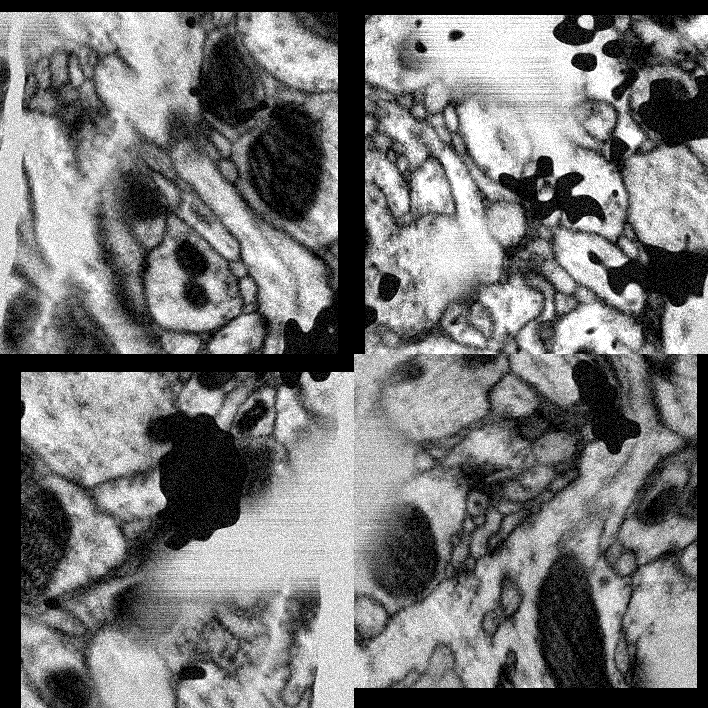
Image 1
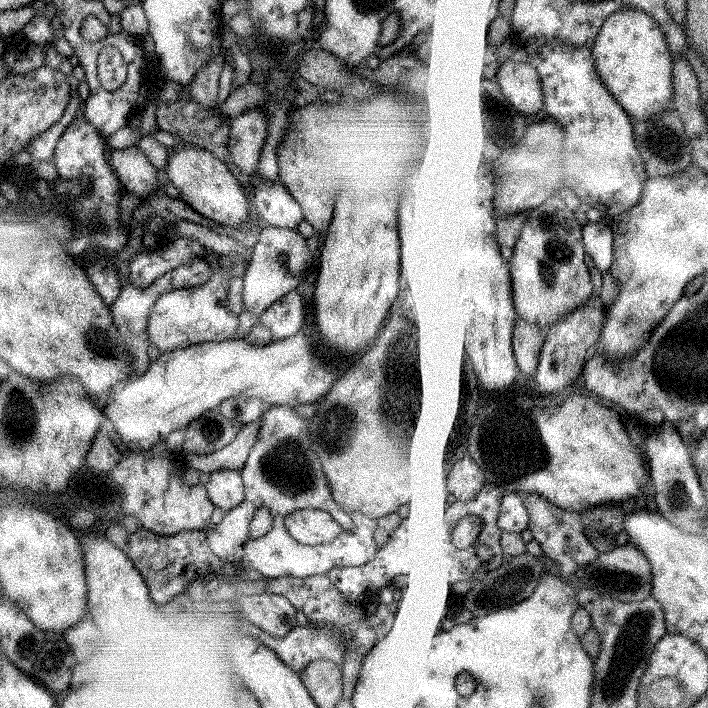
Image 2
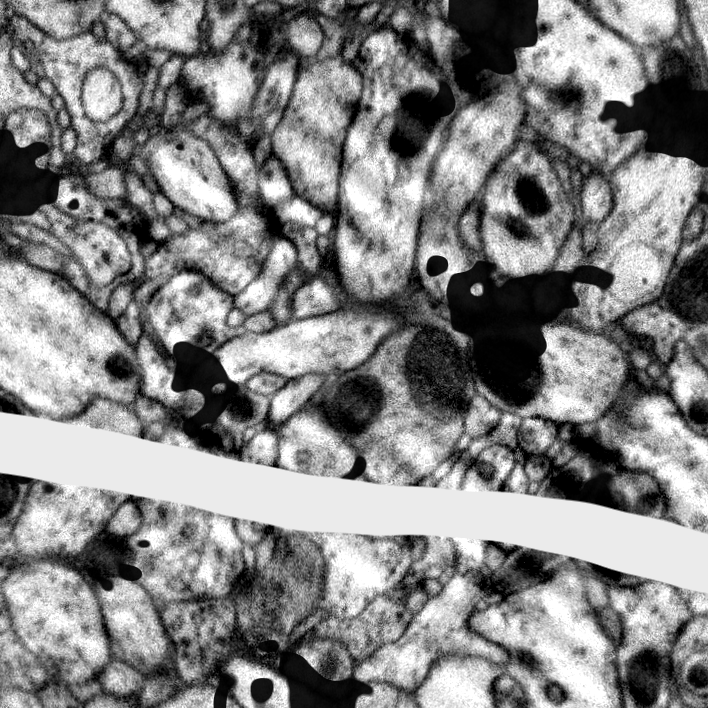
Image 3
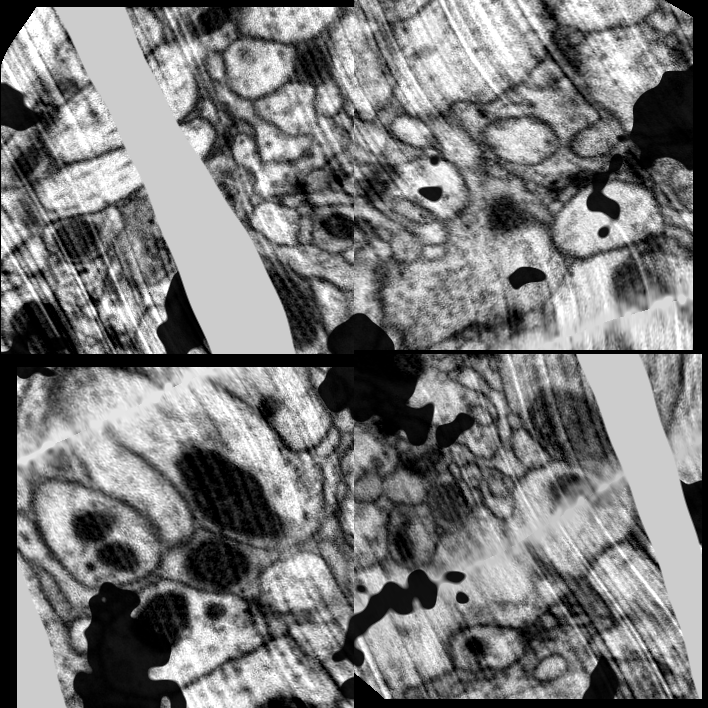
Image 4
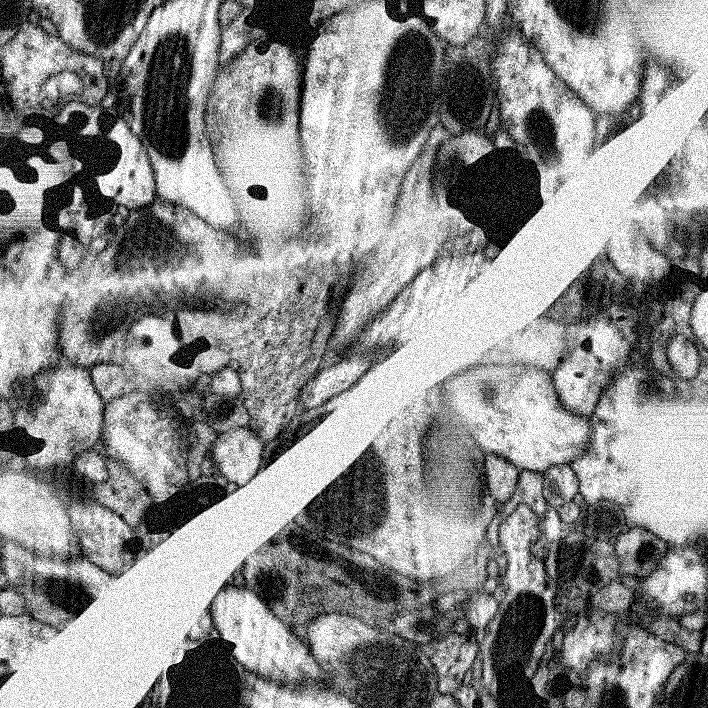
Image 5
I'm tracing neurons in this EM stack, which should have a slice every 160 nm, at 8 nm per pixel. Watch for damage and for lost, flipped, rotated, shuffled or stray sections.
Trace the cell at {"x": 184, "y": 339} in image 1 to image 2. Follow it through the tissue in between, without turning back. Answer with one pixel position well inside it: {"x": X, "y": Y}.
{"x": 526, "y": 343}

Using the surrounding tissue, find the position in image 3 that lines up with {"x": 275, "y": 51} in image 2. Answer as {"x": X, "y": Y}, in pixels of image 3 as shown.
{"x": 279, "y": 32}

